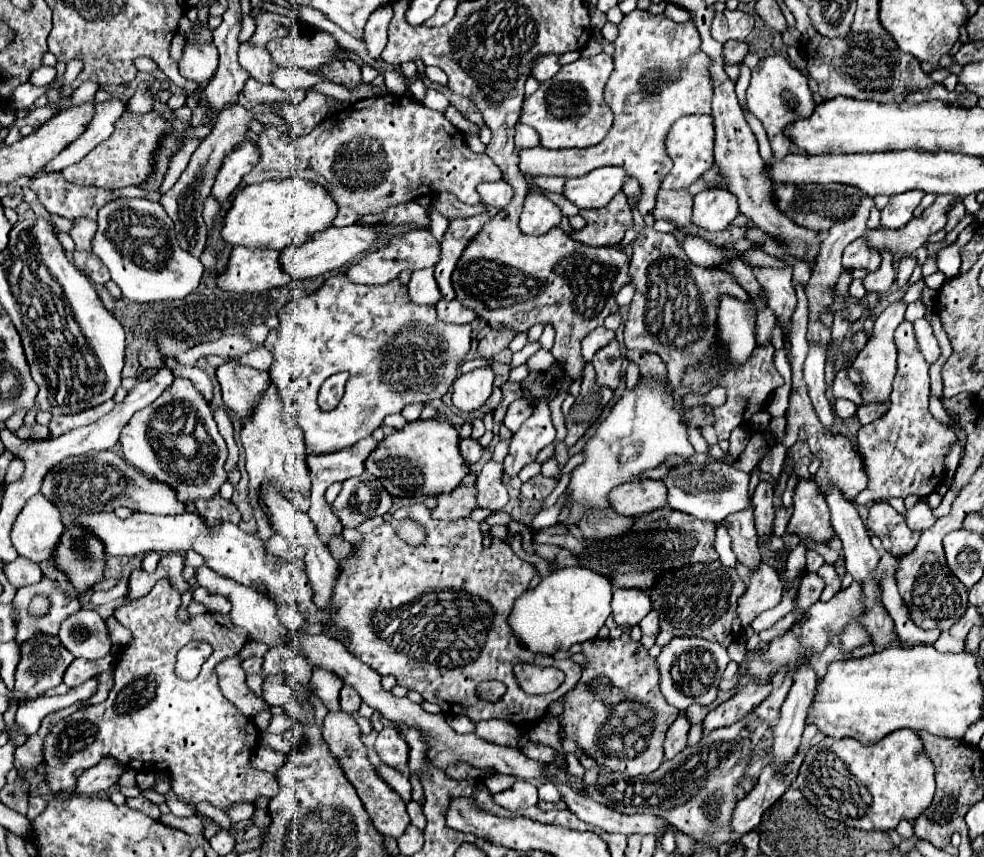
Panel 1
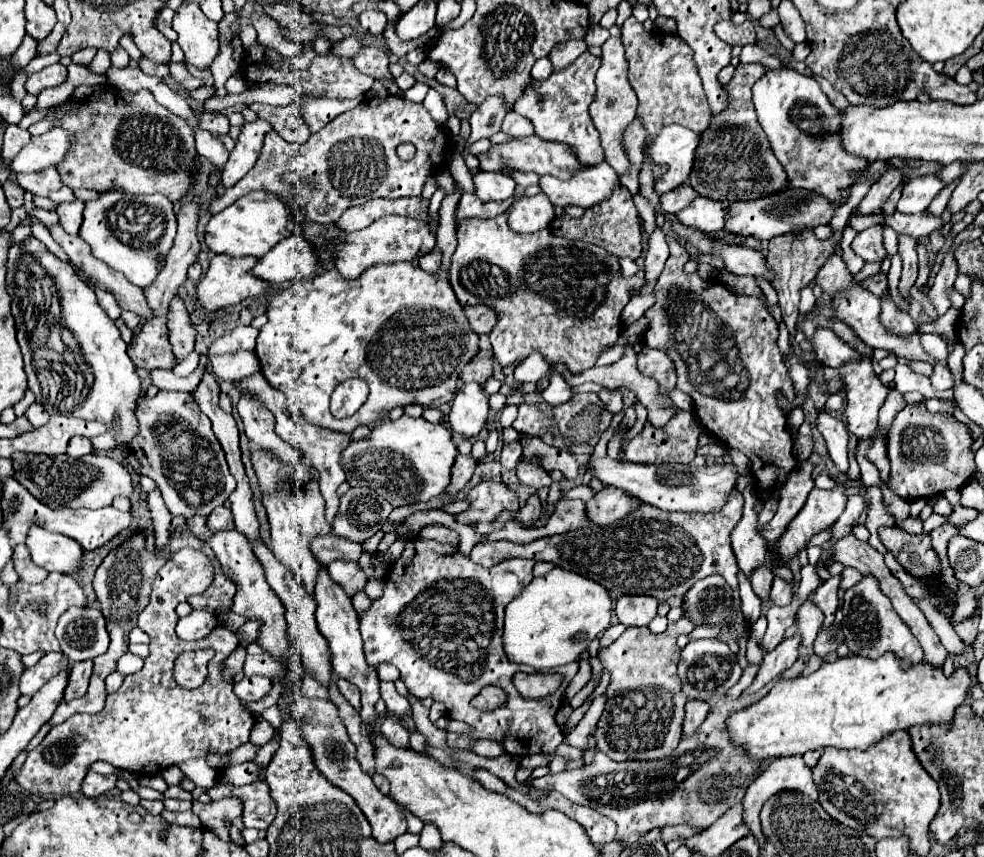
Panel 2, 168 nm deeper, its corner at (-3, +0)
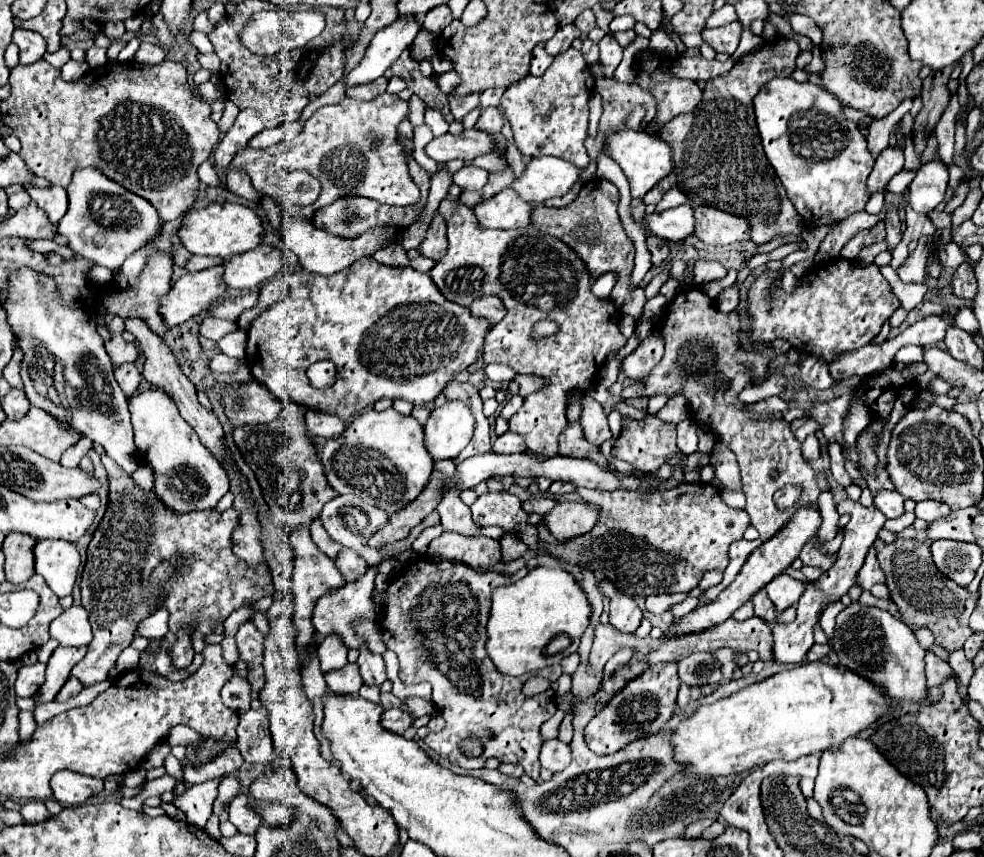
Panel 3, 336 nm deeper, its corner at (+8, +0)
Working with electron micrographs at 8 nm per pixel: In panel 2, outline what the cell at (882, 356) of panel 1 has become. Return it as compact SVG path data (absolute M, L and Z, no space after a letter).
M899 235L899 253L903 257L903 273L899 279L899 295L905 303L909 303L909 291L917 279L917 251L915 239L909 235Z

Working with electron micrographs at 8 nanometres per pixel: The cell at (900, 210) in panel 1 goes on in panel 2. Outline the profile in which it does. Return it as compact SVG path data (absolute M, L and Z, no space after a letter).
M923 175L911 179L911 183L905 185L903 195L897 203L897 211L903 215L917 215L927 211L933 197L943 189L943 183L935 175Z

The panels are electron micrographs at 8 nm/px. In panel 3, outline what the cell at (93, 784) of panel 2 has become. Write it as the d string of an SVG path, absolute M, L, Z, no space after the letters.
M58 771L52 781L50 787L54 791L54 799L62 805L80 805L84 801L88 801L90 797L98 795L104 789L104 781L96 779L96 777L88 777L88 775L80 775L80 773L72 773L72 771Z

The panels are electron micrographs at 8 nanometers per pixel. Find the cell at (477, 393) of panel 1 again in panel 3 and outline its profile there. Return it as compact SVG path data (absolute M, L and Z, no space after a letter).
M446 401L424 425L424 447L434 461L456 459L470 443L474 417L462 401Z

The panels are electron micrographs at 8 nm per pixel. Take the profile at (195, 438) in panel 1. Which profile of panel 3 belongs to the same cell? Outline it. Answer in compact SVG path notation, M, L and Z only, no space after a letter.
M144 391L128 401L134 425L134 439L138 453L156 471L154 491L176 513L212 509L228 493L230 483L226 471L220 463L206 451L206 447L196 437L196 431L180 417L176 403L164 391Z

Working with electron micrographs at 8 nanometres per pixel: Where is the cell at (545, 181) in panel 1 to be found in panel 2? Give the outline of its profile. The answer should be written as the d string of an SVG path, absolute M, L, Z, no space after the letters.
M515 171L513 179L515 179L515 183L521 185L521 187L539 185L539 175L537 175L537 173L519 173L519 171Z

